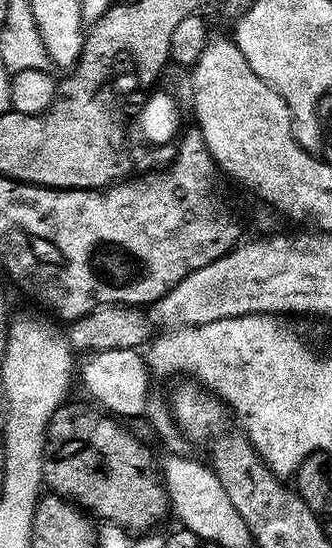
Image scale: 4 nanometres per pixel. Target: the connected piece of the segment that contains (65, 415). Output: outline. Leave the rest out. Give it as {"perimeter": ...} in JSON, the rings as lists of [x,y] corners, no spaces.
{"perimeter":[[[62,404],[54,413],[57,422],[49,422],[53,426],[53,446],[45,446],[45,450],[53,450],[53,458],[48,458],[49,466],[43,464],[44,485],[60,498],[72,500],[94,519],[106,518],[114,527],[137,530],[135,532],[149,532],[159,527],[165,513],[168,515],[171,509],[162,475],[155,462],[153,466],[148,448],[141,446],[140,440],[127,427],[120,426],[125,424],[116,417],[100,409],[69,405]]]}

